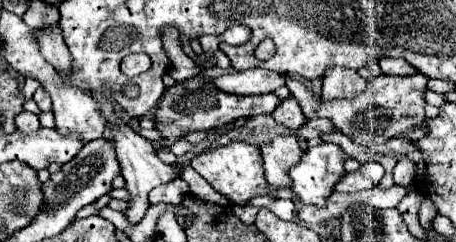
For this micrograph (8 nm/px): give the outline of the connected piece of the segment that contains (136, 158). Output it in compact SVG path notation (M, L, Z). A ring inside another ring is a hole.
M106 83L102 89L96 89L92 91L92 97L96 103L100 103L100 113L102 117L106 119L106 123L110 125L112 129L112 141L114 141L114 147L116 147L116 157L118 157L118 163L120 163L120 169L122 169L122 177L126 179L126 189L130 191L130 209L124 211L126 219L130 223L138 223L140 219L144 217L150 203L148 201L148 194L154 187L162 185L162 183L168 183L176 177L174 169L166 163L162 163L158 157L156 157L156 151L154 151L154 145L140 137L130 125L126 125L122 119L114 117L114 109L116 109L116 103L112 99L112 89L110 89L110 83Z

